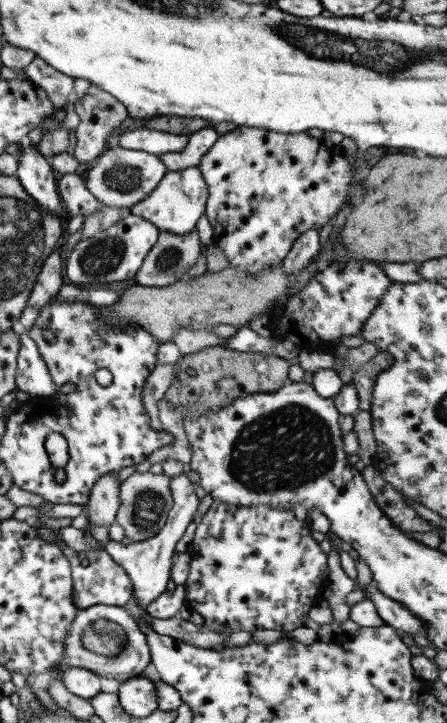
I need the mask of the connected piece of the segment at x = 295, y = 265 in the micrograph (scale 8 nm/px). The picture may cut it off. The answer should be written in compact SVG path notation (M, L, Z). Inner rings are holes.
M311 228L296 239L292 249L283 260L286 275L294 275L294 272L300 272L304 267L310 265L310 261L316 257L320 250L319 231L320 228Z

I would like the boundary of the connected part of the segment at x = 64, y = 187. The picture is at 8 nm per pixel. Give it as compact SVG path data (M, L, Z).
M81 173L58 176L57 192L62 204L70 210L70 217L76 214L87 217L101 208L101 202L85 188Z

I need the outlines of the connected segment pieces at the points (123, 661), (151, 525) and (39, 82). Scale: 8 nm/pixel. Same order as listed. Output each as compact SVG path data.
M95 604L90 608L78 609L76 618L64 640L64 656L60 664L49 670L51 680L61 682L67 668L85 668L106 678L128 680L140 676L151 663L146 635L125 607Z
M148 470L134 473L120 485L120 506L115 520L124 529L125 538L131 542L142 542L160 533L166 524L168 511L173 505L170 492L171 477L166 474L153 474Z
M36 57L24 68L26 76L36 86L43 88L55 104L55 110L70 108L75 99L74 78L52 68L45 60Z

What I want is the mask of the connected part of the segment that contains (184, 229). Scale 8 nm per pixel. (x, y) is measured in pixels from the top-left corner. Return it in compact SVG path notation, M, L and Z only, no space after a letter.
M198 167L168 171L156 188L128 212L149 220L162 231L183 235L197 230L196 222L205 213L208 197L207 184Z

